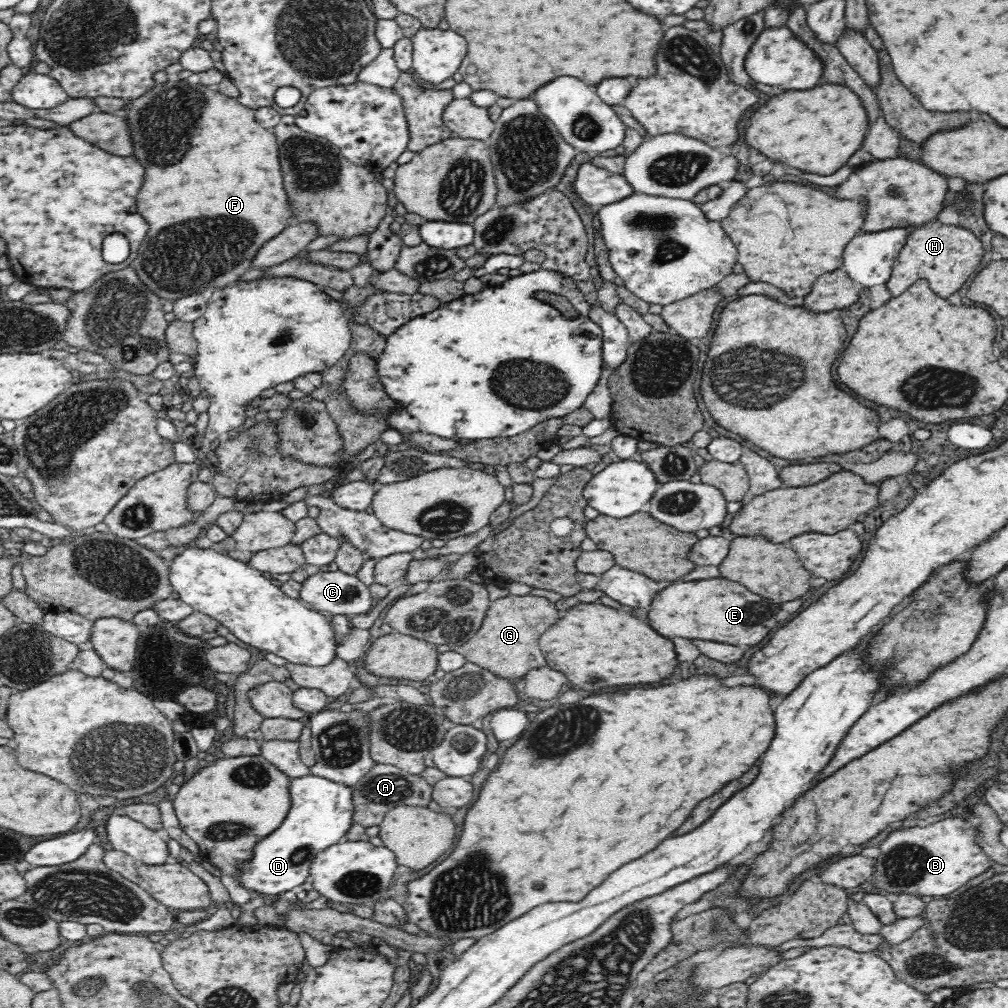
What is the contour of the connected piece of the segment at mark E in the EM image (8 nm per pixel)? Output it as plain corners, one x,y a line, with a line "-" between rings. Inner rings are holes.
712,578
712,580
698,580
698,582
672,582
650,604
648,624
654,626
654,630
662,636
682,636
682,638
690,638
690,640
712,640
712,642
724,642
724,644
732,644
732,646
754,646
754,644
762,642
774,630
774,626
778,622
776,614
780,610
778,604
774,604
758,594
752,594
742,584
730,582
726,578

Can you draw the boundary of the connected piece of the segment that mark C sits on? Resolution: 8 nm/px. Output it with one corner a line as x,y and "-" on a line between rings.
342,571
317,572
301,582
298,598
321,613
364,614
372,607
372,594
356,575

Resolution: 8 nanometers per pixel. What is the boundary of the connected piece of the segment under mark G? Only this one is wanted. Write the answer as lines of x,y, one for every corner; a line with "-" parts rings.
508,595
496,601
492,601
486,611
483,623
478,632
465,643
454,646
466,662
476,664
496,677
513,680
524,678
532,668
546,666
546,660
542,656
542,650
538,646
540,636
556,624
560,618
560,612
550,600
540,596
515,596

